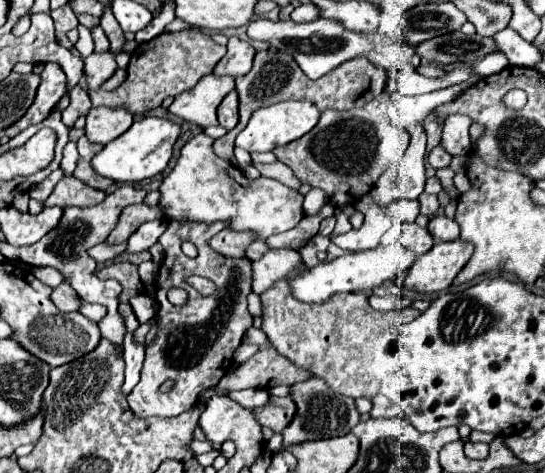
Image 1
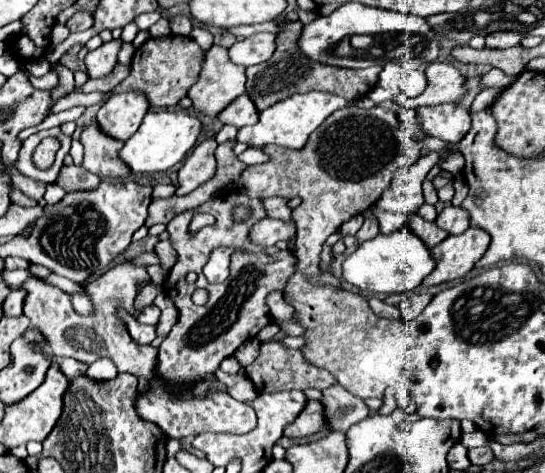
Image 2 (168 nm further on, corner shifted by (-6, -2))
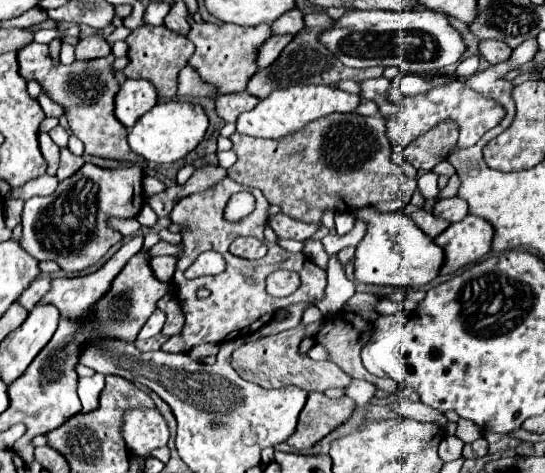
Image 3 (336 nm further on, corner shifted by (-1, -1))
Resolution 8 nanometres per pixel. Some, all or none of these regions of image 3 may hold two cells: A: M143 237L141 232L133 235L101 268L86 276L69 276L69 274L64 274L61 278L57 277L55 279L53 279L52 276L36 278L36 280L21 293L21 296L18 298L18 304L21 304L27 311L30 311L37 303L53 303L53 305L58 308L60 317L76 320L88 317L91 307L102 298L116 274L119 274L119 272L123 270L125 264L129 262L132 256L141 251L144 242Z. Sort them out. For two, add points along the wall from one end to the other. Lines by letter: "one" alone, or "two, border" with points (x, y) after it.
A: two, border (52, 278), (50, 287), (39, 300), (40, 302)

